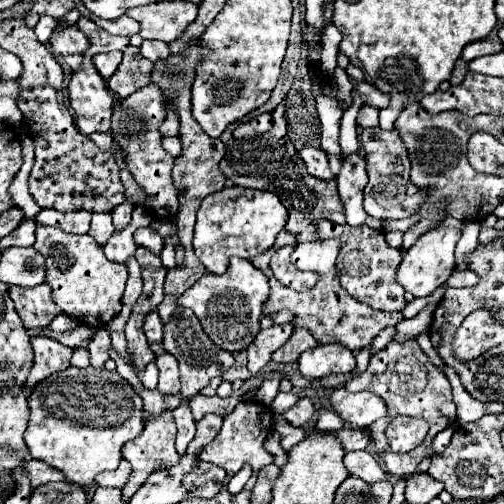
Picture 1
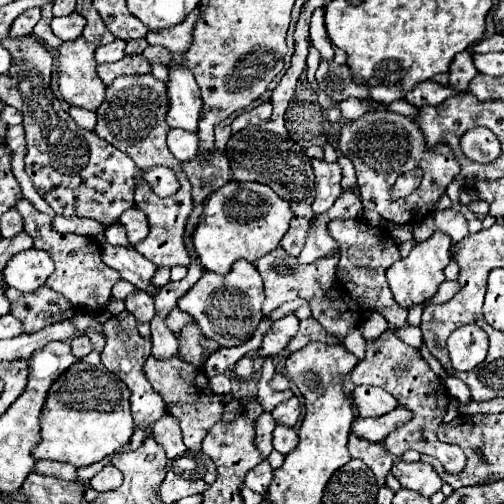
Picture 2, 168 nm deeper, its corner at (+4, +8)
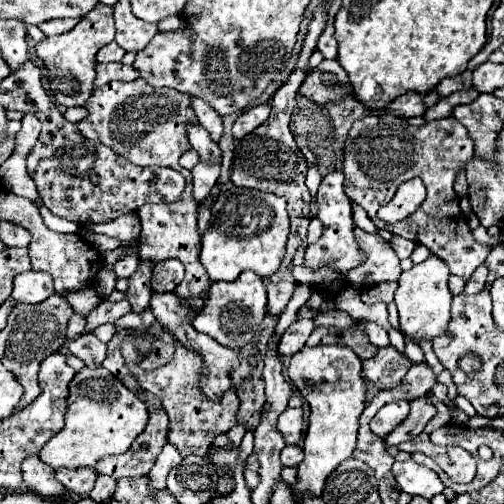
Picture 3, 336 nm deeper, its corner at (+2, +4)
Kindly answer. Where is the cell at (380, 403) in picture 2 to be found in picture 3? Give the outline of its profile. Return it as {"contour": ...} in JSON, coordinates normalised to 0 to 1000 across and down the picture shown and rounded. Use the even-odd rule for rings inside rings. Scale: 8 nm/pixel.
{"contour":[[[802,794],[774,798],[774,802],[766,802],[762,810],[750,813],[750,821],[746,821],[746,825],[738,829],[738,837],[734,837],[734,849],[738,849],[738,857],[742,857],[750,869],[766,873],[766,865],[770,865],[786,845],[794,845],[794,841],[806,833],[810,817],[813,817],[813,802],[810,802],[810,798],[802,798]]]}

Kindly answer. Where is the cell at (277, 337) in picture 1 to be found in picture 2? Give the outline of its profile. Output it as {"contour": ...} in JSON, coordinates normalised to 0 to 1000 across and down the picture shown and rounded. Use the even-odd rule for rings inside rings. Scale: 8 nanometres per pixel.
{"contour":[[[583,623],[548,635],[540,651],[524,663],[520,687],[512,690],[512,706],[532,710],[556,702],[563,694],[563,683],[571,683],[571,675],[587,663],[587,651],[591,651],[591,631]]]}

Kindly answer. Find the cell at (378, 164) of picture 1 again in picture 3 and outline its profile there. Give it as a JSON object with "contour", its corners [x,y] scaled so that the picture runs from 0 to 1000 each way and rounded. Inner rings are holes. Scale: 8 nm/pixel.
{"contour":[[[774,226],[722,230],[698,246],[687,278],[679,333],[687,349],[683,381],[698,401],[726,417],[750,452],[810,472],[825,488],[845,488],[861,508],[889,524],[893,544],[929,556],[944,528],[960,524],[976,492],[972,484],[948,484],[940,476],[897,373],[909,337],[925,329],[933,306],[940,306],[940,282],[929,270],[929,258],[917,254],[917,246],[897,230],[849,242],[841,250],[813,250]],[[825,349],[837,353],[849,377],[841,409],[833,409],[821,429],[798,437],[798,444],[758,444],[746,429],[750,413],[782,393],[790,365]]]}

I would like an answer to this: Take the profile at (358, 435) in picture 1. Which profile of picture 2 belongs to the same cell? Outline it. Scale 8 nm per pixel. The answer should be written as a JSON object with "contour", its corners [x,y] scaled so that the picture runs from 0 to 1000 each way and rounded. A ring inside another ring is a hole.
{"contour":[[[790,806],[786,813],[750,825],[750,829],[706,829],[698,837],[698,861],[710,869],[726,869],[738,877],[758,877],[762,865],[770,865],[770,857],[778,857],[782,849],[790,849],[794,841],[802,841],[813,829],[810,813]]]}

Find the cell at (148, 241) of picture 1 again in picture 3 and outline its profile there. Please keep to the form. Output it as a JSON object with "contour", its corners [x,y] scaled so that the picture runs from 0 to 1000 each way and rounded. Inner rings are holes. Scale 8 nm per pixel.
{"contour":[[[266,421],[258,425],[242,425],[230,437],[218,440],[198,440],[198,444],[175,444],[175,456],[190,460],[190,464],[206,464],[206,468],[222,468],[234,472],[242,480],[266,476],[278,468],[278,437]]]}

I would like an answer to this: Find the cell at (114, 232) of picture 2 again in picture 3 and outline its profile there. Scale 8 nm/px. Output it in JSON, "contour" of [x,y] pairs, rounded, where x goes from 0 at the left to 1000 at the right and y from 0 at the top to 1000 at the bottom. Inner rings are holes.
{"contour":[[[254,500],[242,516],[226,524],[230,552],[258,552],[266,544],[266,532],[274,532],[274,508],[266,500]]]}

